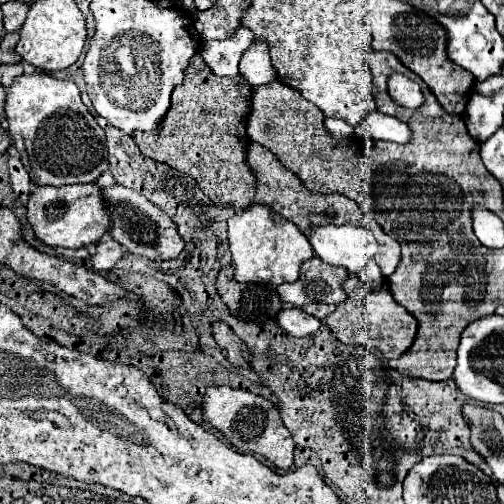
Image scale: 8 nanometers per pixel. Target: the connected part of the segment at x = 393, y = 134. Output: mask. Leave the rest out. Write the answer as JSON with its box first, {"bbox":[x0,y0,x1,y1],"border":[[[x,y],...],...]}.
{"bbox":[354,112,411,144],"border":[[[371,112],[367,120],[361,124],[361,128],[355,128],[354,132],[358,138],[373,138],[373,140],[387,140],[395,144],[407,144],[411,140],[411,130],[401,120],[387,120],[389,116],[381,112]]]}

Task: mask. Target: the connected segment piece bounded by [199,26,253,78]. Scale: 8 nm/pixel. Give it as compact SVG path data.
M245 26L235 30L233 38L227 40L201 40L199 54L217 76L239 76L239 60L251 46L253 32Z

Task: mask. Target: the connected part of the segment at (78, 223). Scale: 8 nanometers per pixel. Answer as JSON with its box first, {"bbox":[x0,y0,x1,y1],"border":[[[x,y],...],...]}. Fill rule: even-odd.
{"bbox":[27,184,107,248],"border":[[[69,184],[69,186],[37,186],[29,194],[27,202],[27,222],[33,228],[33,234],[39,242],[53,248],[83,248],[85,244],[95,244],[107,234],[107,208],[97,184]]]}

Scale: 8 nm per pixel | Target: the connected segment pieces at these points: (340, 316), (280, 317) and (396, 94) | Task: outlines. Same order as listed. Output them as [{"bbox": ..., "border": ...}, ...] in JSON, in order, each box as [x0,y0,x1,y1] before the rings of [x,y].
[{"bbox":[325,276,417,360],"border":[[[349,276],[343,288],[347,292],[347,300],[339,304],[337,310],[325,320],[329,330],[337,336],[337,340],[341,340],[343,344],[357,344],[369,350],[379,350],[387,360],[399,358],[411,348],[417,336],[417,320],[401,304],[395,302],[395,298],[389,292],[387,280],[377,282],[375,288],[373,284],[361,282],[357,276]]]},{"bbox":[277,308,321,336],"border":[[[283,308],[277,314],[277,322],[285,332],[289,332],[293,336],[309,336],[309,334],[317,332],[321,326],[321,322],[315,316],[303,312],[301,308],[289,308],[289,310]]]},{"bbox":[387,74,423,108],"border":[[[391,74],[391,78],[387,80],[387,88],[389,88],[389,96],[399,106],[419,108],[419,104],[423,104],[421,86],[411,78],[407,78],[405,74]]]}]

